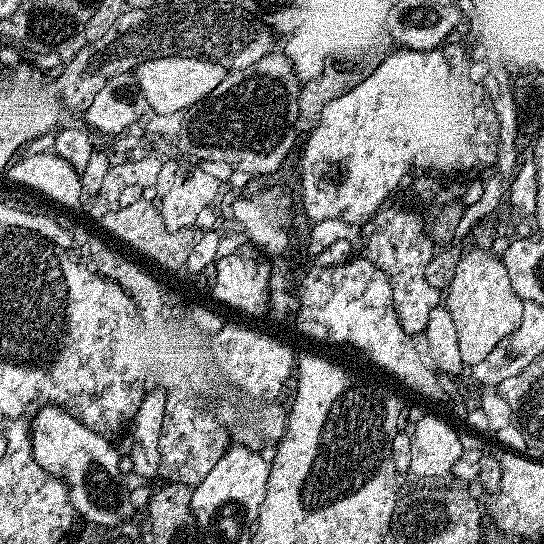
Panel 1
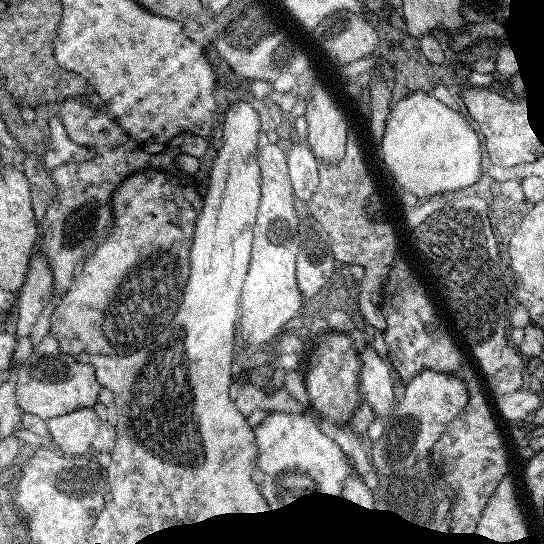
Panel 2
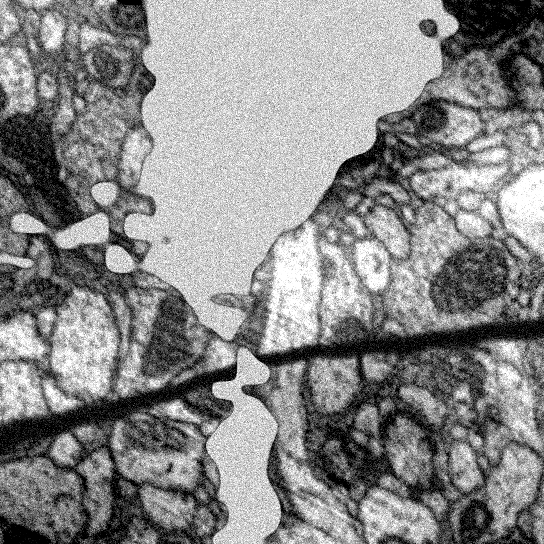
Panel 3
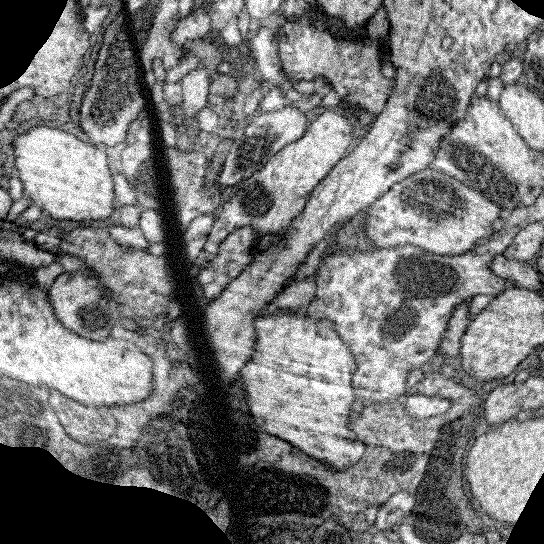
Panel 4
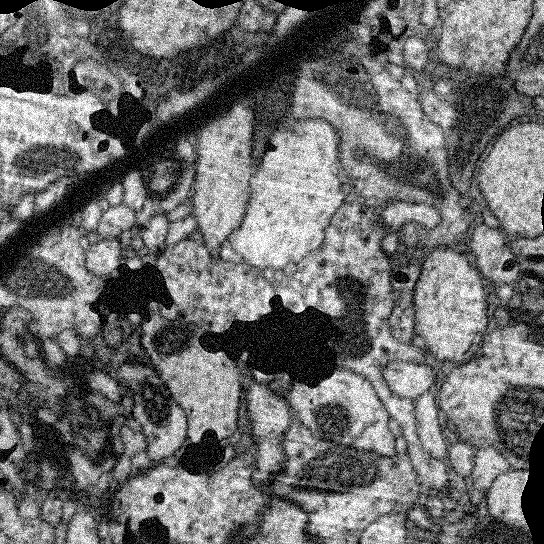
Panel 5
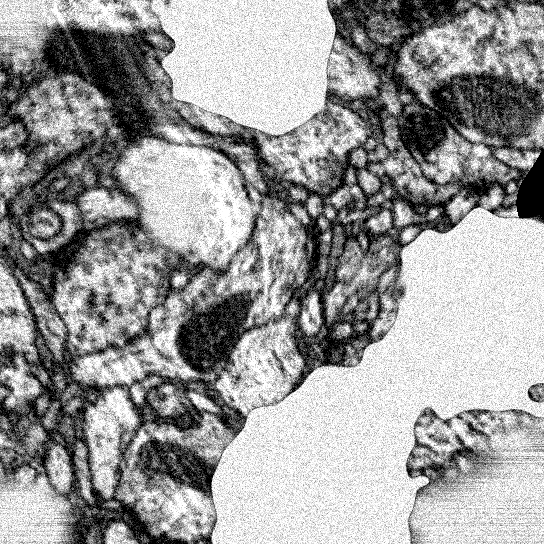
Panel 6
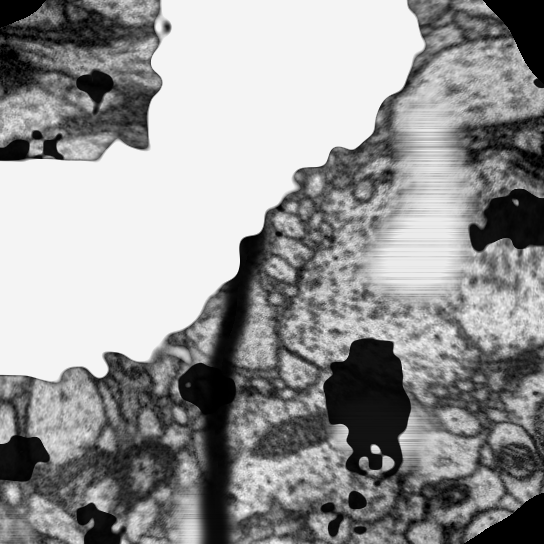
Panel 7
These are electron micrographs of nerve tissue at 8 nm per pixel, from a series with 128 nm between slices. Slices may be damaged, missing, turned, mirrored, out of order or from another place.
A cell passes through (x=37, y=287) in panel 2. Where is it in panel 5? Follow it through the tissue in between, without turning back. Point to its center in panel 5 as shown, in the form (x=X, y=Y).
(x=427, y=426)

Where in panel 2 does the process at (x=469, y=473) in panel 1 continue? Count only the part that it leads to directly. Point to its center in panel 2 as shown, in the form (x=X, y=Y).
(x=33, y=423)

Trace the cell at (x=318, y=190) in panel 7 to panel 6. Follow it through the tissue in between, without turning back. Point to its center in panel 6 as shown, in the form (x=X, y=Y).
(x=410, y=234)

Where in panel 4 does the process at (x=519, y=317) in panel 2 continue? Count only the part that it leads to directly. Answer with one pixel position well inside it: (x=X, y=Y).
(x=92, y=19)

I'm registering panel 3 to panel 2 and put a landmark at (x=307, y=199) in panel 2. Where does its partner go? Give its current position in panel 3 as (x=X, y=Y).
(x=376, y=285)

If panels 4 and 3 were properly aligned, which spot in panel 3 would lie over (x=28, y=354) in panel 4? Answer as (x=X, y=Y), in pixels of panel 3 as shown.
(x=471, y=64)

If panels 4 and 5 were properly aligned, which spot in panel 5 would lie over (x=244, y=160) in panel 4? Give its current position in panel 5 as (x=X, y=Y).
(x=137, y=368)

